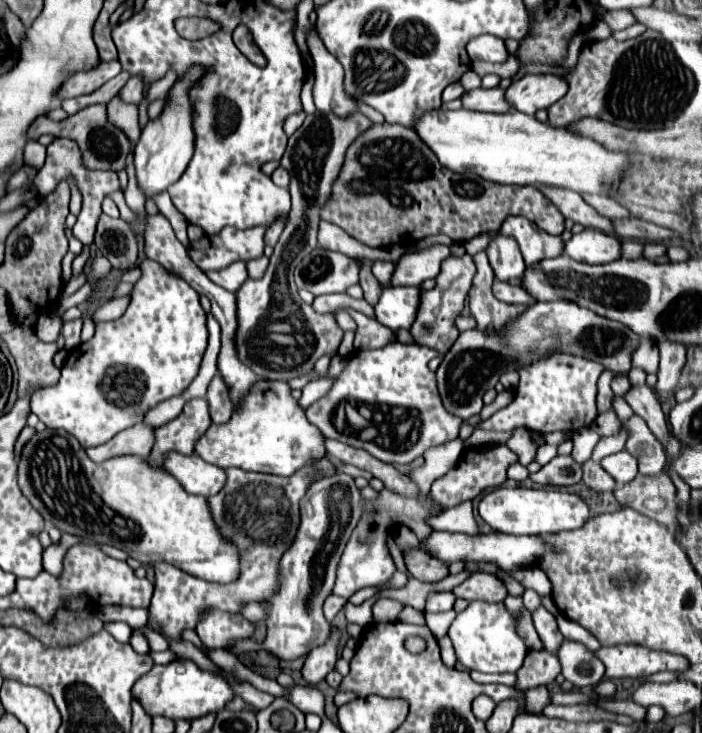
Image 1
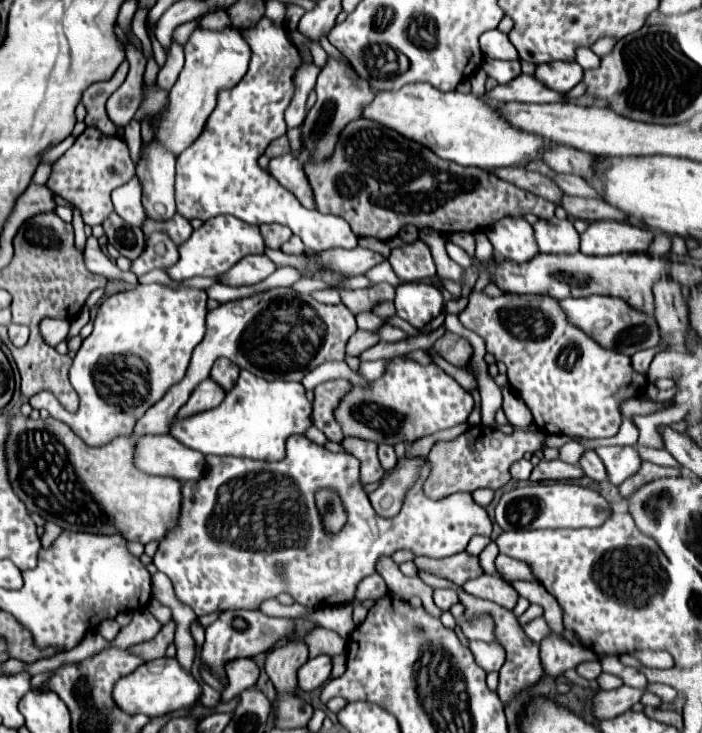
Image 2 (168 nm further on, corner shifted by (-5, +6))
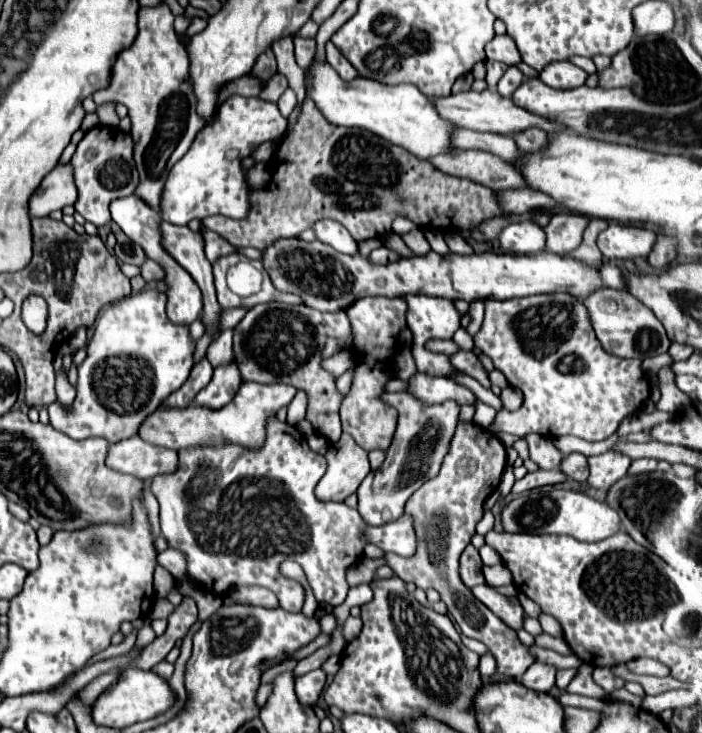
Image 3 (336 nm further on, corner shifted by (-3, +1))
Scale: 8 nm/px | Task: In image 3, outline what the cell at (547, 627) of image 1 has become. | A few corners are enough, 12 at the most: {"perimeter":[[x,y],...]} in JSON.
{"perimeter":[[533,663],[521,683],[537,693],[555,685],[557,669]]}

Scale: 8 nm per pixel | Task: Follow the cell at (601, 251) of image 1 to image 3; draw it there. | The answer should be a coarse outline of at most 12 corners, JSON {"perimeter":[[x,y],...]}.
{"perimeter":[[611,223],[597,237],[607,259],[647,257],[653,229]]}

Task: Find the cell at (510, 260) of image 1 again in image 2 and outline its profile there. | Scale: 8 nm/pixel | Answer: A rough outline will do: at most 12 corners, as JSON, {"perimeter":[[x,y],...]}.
{"perimeter":[[523,218],[485,230],[497,256],[527,262],[537,254]]}

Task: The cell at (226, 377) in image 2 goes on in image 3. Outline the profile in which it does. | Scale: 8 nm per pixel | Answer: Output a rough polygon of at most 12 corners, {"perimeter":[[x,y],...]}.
{"perimeter":[[225,329],[207,349],[209,363],[233,359],[233,329]]}

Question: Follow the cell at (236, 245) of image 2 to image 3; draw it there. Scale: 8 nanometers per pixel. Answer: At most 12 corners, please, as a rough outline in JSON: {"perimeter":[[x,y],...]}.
{"perimeter":[[203,229],[205,253],[211,263],[235,253],[229,241],[215,231]]}

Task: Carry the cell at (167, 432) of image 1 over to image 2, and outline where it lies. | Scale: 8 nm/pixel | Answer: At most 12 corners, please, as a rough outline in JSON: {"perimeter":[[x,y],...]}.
{"perimeter":[[203,380],[181,406],[177,418],[217,408],[225,392]]}

